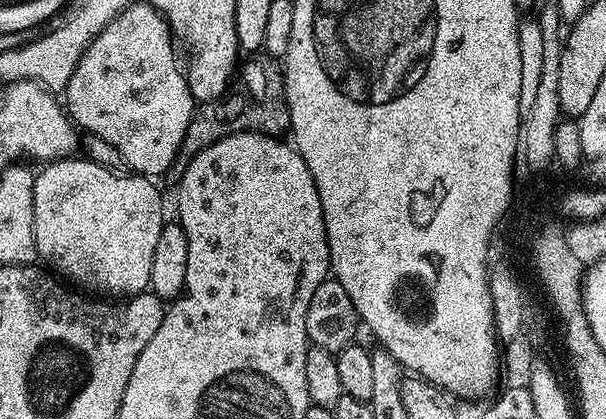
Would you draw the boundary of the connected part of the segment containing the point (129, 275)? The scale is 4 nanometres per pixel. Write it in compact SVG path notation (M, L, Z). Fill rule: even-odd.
M62 159L50 161L42 168L45 170L42 173L38 172L33 178L33 226L35 227L35 247L37 248L38 258L42 262L45 260L46 263L44 262L44 264L50 270L60 274L62 278L70 277L74 281L74 283L72 282L74 286L82 285L82 287L77 286L82 290L94 289L97 292L94 294L97 295L108 295L113 299L128 299L137 296L138 293L146 292L149 289L149 280L151 279L151 259L155 255L155 243L159 239L159 231L163 224L163 218L161 218L161 197L157 194L156 187L153 186L156 184L148 177L112 173L103 167L99 167L91 160L77 160Z

